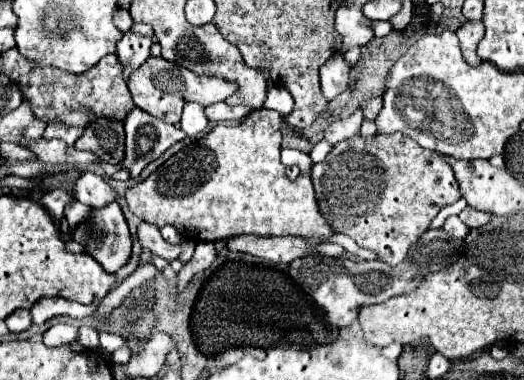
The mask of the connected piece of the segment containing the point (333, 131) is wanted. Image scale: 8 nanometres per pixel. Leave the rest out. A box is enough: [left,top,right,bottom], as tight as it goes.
[325,109,363,145]

